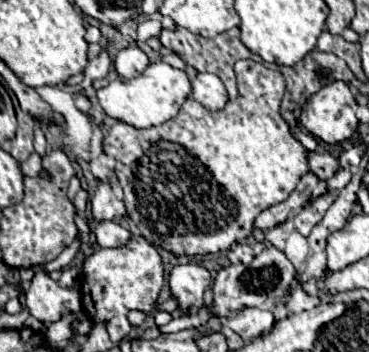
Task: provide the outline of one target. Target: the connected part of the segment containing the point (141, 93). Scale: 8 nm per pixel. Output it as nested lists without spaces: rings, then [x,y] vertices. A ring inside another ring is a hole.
[[[156,62],[156,64],[150,64],[138,78],[128,80],[118,76],[108,86],[100,88],[98,102],[106,112],[106,116],[132,124],[134,128],[150,128],[174,118],[182,102],[190,96],[190,92],[192,92],[190,80],[184,70],[176,70],[166,62]]]

